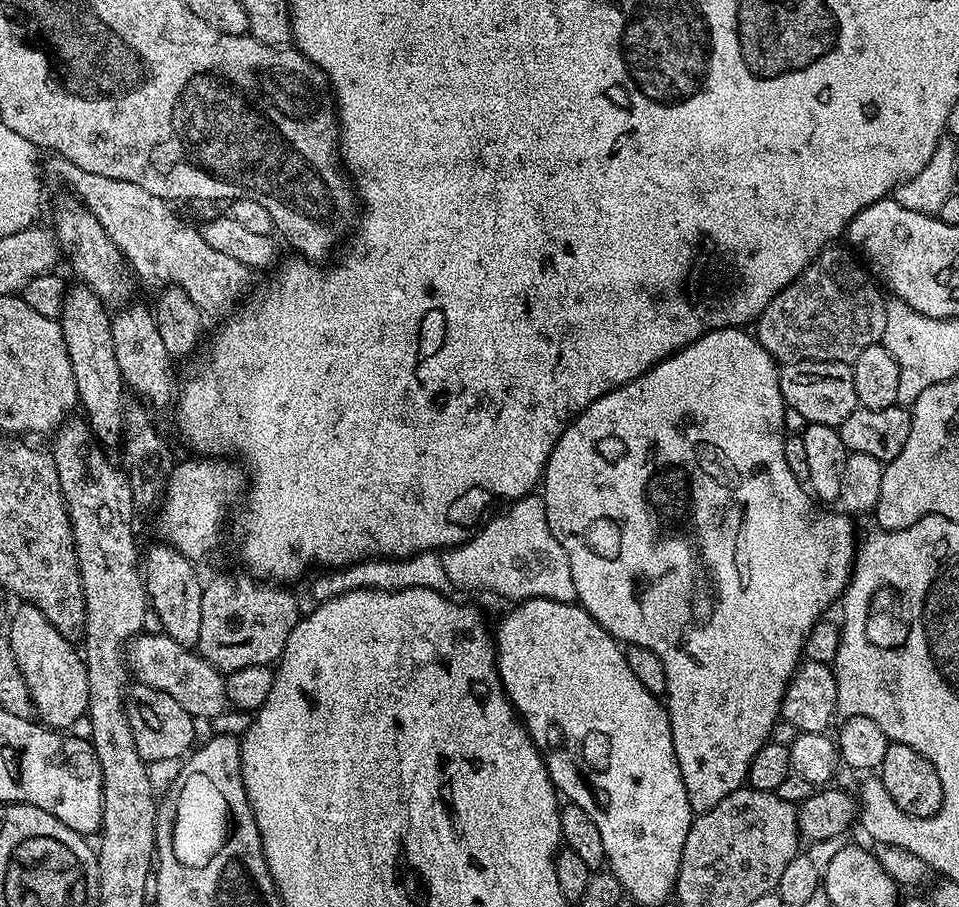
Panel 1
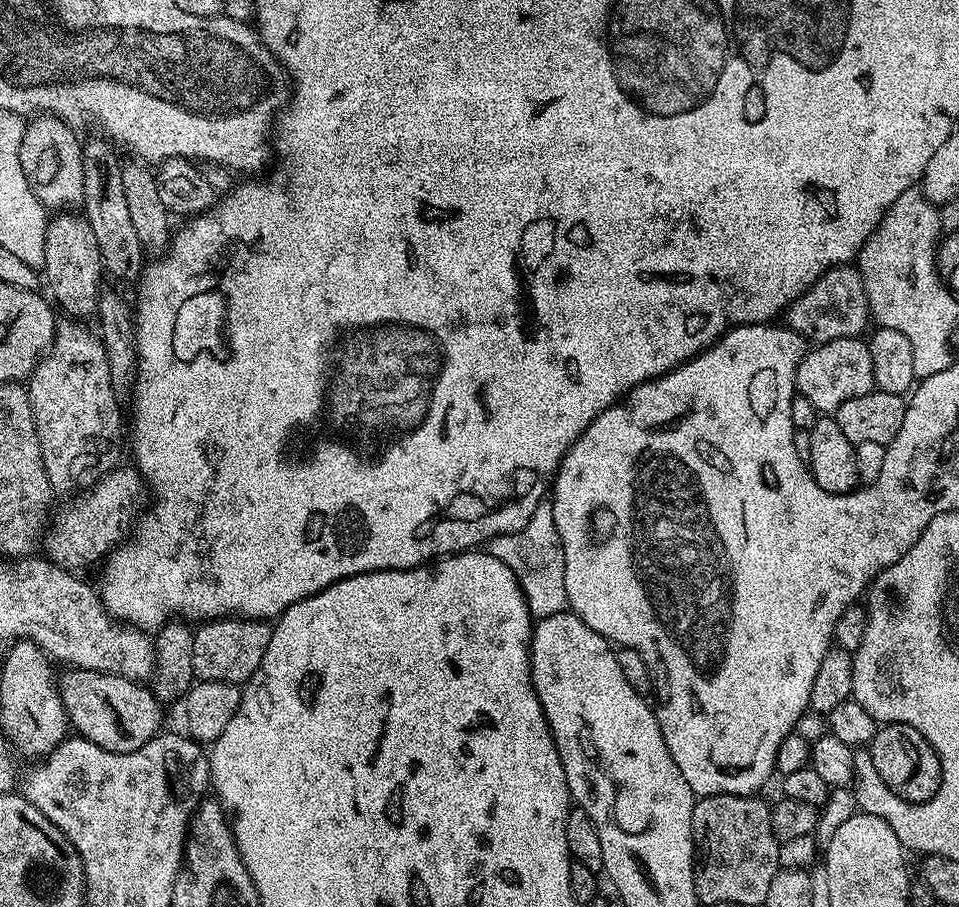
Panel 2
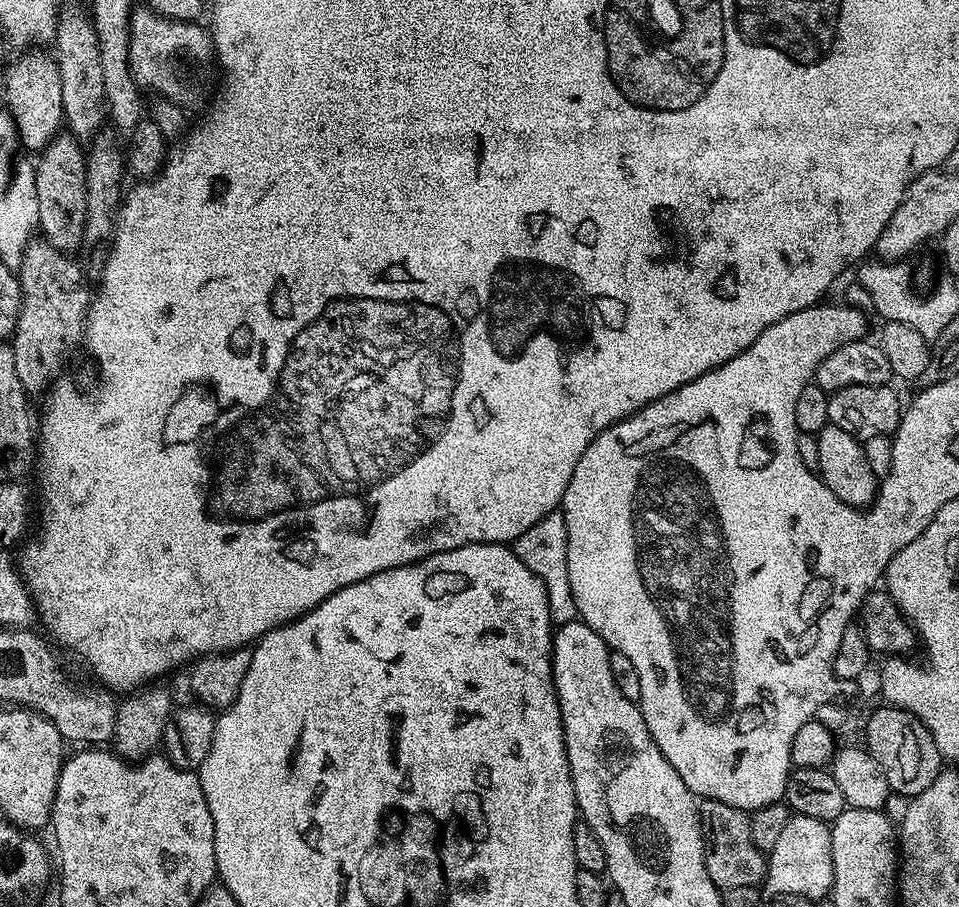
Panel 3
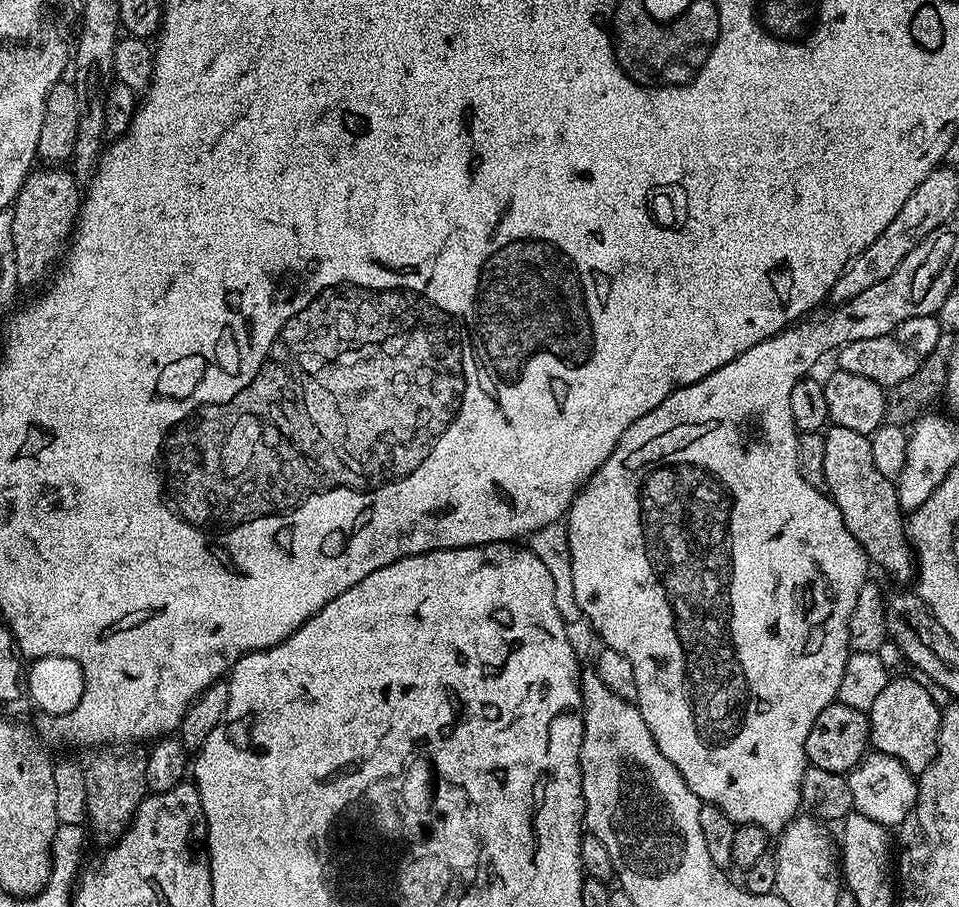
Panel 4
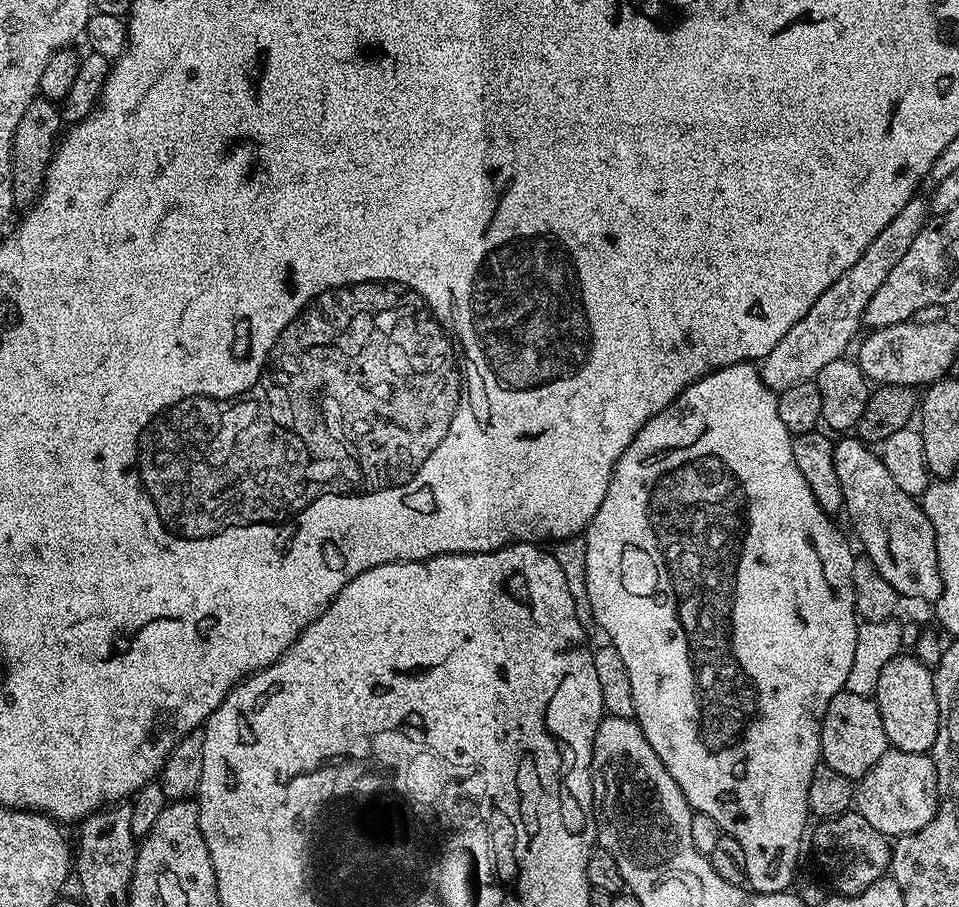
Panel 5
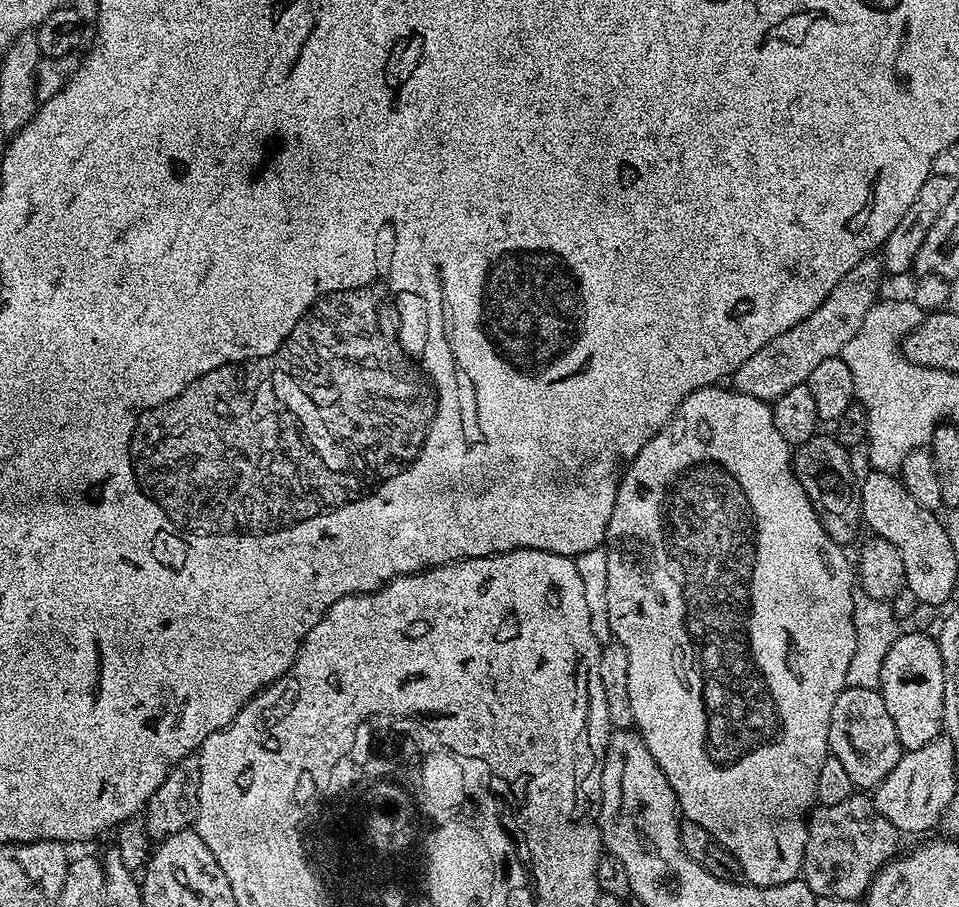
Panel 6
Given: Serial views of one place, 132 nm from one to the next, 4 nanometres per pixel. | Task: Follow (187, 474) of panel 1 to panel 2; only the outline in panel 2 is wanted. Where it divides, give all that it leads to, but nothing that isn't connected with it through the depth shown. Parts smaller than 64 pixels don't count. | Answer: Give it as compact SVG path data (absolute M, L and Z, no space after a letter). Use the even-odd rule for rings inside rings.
M135 467L123 468L109 472L97 484L69 499L72 501L57 516L55 513L54 523L43 537L42 548L59 568L80 570L76 568L84 568L95 560L103 561L125 539L128 511L139 502L140 491L145 491L146 484Z

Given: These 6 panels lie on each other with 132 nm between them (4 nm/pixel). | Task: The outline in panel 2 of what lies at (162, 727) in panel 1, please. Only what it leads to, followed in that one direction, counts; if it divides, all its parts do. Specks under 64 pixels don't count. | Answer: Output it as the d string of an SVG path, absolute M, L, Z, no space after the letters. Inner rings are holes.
M72 668L59 677L58 691L64 703L64 712L68 715L69 725L76 728L81 737L98 746L107 752L133 752L146 742L150 742L161 731L164 716L160 713L161 701L152 695L151 691L143 683L128 680L125 676L115 676L105 672L91 672L81 668Z

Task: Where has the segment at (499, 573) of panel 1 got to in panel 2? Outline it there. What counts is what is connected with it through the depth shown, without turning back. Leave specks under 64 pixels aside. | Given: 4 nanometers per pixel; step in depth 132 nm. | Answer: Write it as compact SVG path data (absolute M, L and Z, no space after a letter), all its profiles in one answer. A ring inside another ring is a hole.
M541 502L526 526L522 526L522 530L514 534L502 534L488 541L486 551L494 558L506 562L510 570L514 570L528 602L528 613L536 620L545 620L568 608L564 547L560 541L560 531L551 503Z

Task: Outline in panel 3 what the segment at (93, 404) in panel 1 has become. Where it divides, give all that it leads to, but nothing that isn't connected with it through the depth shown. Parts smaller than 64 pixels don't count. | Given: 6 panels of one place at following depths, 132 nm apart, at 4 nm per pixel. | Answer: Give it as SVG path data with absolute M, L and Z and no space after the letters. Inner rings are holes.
M58 134L39 153L35 161L38 186L38 228L43 239L60 252L75 253L84 243L86 218L86 152L71 134Z

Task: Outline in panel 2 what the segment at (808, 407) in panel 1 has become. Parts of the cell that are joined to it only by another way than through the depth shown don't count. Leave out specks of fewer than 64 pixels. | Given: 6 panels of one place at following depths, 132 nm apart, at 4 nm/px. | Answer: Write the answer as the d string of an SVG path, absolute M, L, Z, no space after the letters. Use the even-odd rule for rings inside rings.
M840 338L815 345L805 351L796 371L797 393L806 397L820 414L835 414L838 406L850 402L850 398L862 398L862 394L870 394L875 388L871 350L860 338Z

